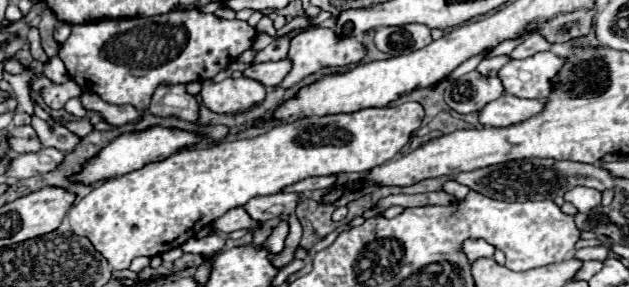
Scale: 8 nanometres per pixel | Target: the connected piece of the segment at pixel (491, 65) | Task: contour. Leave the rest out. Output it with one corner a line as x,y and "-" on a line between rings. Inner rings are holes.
493,56
493,58
485,58
477,70
483,74
483,76
497,76
497,72
509,62
509,56

